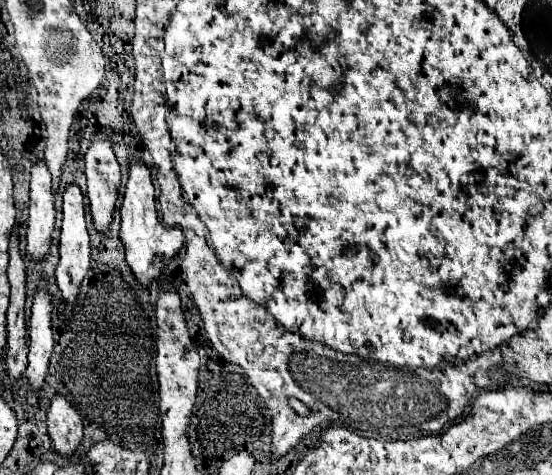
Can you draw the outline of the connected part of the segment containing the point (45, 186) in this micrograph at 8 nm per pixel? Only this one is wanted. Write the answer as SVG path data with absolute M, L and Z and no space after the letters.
M37 159L31 169L31 203L27 219L27 255L33 261L41 261L49 253L53 221L55 195L51 189L51 173L45 161Z

